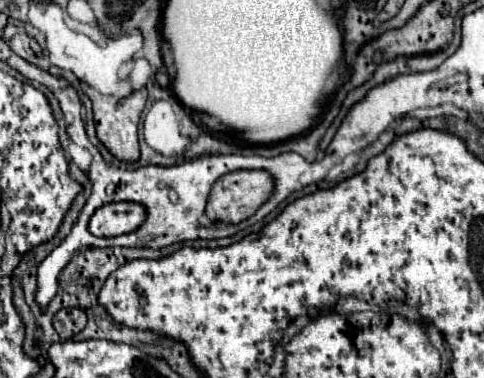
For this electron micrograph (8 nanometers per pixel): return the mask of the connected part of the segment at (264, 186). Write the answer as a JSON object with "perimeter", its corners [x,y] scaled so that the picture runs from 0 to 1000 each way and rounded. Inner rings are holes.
{"perimeter":[[[477,452],[448,474],[448,484],[436,500],[424,569],[436,585],[457,590],[498,590],[502,579],[519,574],[556,521],[564,505],[564,474],[548,452]]]}

